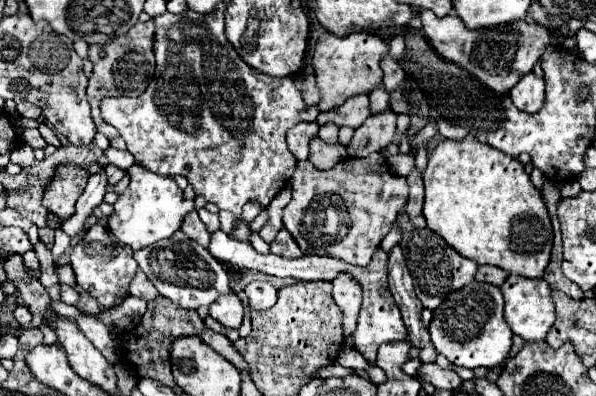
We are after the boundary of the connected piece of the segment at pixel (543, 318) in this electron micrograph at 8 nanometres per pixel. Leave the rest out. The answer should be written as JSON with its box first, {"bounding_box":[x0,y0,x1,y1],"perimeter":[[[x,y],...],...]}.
{"bounding_box":[500,274,556,342],"perimeter":[[[510,274],[506,278],[506,282],[500,286],[506,306],[504,306],[504,316],[508,326],[512,328],[514,334],[522,336],[526,342],[536,342],[536,340],[544,340],[548,330],[552,328],[554,320],[556,320],[556,312],[554,312],[554,300],[552,300],[552,288],[550,284],[546,284],[546,280],[538,278],[538,280],[530,280],[524,276],[514,276]]]}

